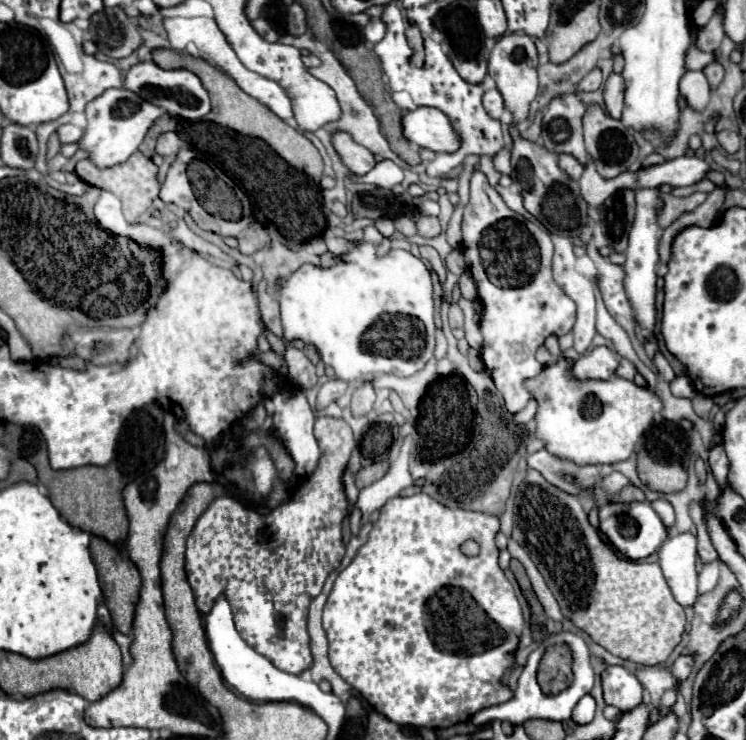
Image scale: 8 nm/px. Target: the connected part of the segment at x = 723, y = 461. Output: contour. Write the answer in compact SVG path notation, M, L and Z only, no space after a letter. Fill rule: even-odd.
M717 445L717 447L713 447L709 451L709 465L711 465L711 471L713 471L717 483L721 487L725 487L727 485L725 483L727 481L727 473L729 473L729 459L727 459L725 449L721 445Z

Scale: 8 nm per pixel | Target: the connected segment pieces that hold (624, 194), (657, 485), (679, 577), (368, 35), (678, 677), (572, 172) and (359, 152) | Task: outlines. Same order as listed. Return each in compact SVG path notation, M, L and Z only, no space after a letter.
M621 189L601 205L603 221L607 225L607 237L613 251L623 253L627 249L627 235L635 215L635 191Z
M645 449L637 453L637 473L651 491L665 495L681 491L687 483L687 469L681 463L657 463Z
M691 533L671 535L659 549L659 565L667 579L667 585L681 607L693 607L697 601L697 539Z
M371 19L371 21L365 25L363 35L365 35L365 41L369 41L369 43L381 41L383 35L385 35L385 23L379 21L379 19Z
M679 655L675 659L675 663L673 663L673 679L677 683L681 683L681 681L685 681L689 677L689 673L693 669L693 661L695 661L693 655Z
M559 155L559 167L565 169L565 173L569 173L569 177L575 179L575 181L583 173L583 165L573 155Z
M335 133L333 135L333 145L335 145L337 153L341 155L343 163L355 175L365 175L375 167L373 153L369 153L369 149L361 147L359 143L355 143L347 133Z

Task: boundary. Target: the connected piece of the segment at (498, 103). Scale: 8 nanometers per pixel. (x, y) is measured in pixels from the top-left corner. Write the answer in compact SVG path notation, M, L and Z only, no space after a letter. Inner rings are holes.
M491 89L491 91L485 91L483 95L483 107L485 111L493 117L493 119L501 119L503 113L505 113L505 105L503 105L503 97L497 89Z

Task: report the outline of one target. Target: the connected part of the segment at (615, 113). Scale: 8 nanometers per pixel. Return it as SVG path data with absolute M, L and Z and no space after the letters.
M607 79L605 85L603 85L605 111L613 119L619 119L621 117L621 111L623 111L623 91L625 91L623 79Z

